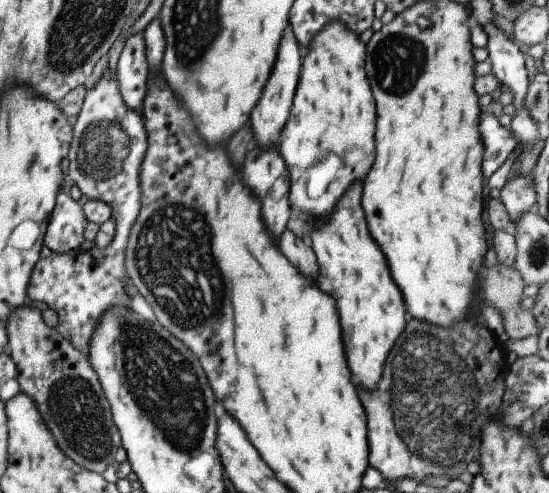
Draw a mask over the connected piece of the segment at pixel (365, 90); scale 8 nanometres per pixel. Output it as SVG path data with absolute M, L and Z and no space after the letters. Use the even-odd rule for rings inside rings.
M334 22L326 25L312 40L312 44L308 44L308 52L302 60L298 90L294 96L290 118L282 130L280 154L290 168L290 206L298 208L304 220L314 220L330 214L344 190L358 176L366 176L374 162L376 104L366 76L365 46L358 33L348 28L345 23ZM354 146L364 152L362 162L350 168L342 168L324 196L316 200L308 198L304 170L328 152L342 156L342 152Z

